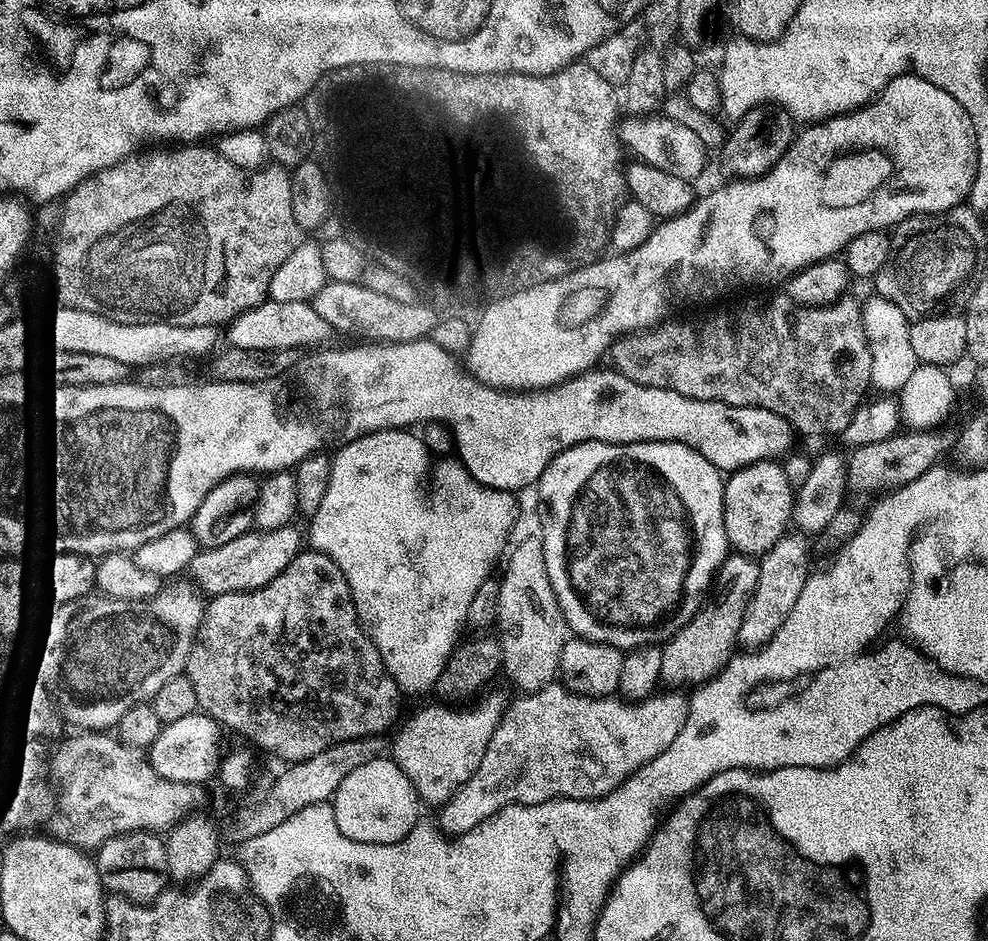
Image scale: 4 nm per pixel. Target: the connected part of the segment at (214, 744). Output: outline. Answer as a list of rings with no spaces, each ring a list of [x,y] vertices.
[[[195,714],[178,721],[165,723],[160,737],[153,743],[146,752],[147,759],[152,765],[152,769],[162,778],[182,782],[183,784],[204,784],[211,776],[215,777],[222,767],[222,755],[220,751],[224,748],[225,729],[213,716],[207,714]]]

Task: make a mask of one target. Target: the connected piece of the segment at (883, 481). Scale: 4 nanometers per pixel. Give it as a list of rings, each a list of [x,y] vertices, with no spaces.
[[[912,430],[903,434],[895,434],[884,441],[871,442],[870,445],[858,445],[851,449],[847,457],[847,482],[854,482],[851,491],[856,494],[861,492],[876,492],[887,494],[894,488],[901,488],[914,482],[922,474],[931,471],[941,463],[944,451],[948,452],[953,447],[954,440],[948,437],[944,430],[936,430],[925,434],[920,430]]]

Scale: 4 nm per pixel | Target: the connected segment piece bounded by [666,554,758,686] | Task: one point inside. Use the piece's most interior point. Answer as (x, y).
(702, 646)

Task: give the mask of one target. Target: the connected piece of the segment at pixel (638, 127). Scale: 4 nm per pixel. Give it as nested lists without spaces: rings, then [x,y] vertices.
[[[640,114],[626,118],[618,128],[617,137],[621,145],[635,155],[635,159],[689,182],[701,176],[706,166],[708,149],[693,130],[663,114]]]

